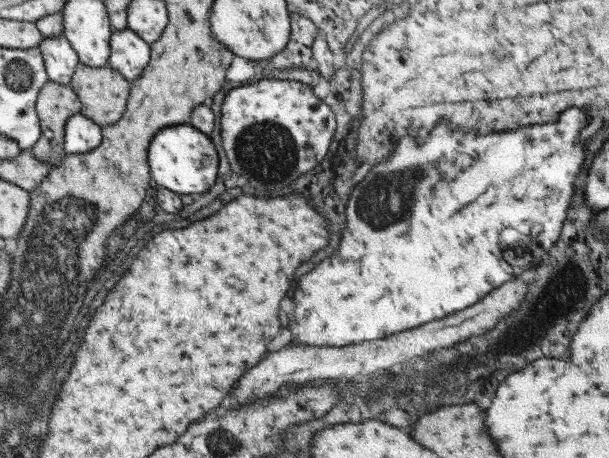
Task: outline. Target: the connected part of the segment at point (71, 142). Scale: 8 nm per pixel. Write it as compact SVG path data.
M72 114L64 126L66 154L86 154L102 142L101 126L83 114Z

